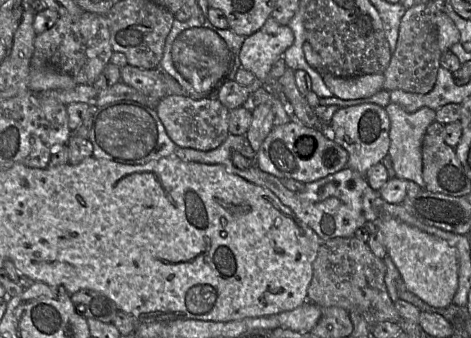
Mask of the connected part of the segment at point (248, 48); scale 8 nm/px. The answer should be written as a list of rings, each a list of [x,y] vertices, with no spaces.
[[[270,16],[260,30],[245,38],[239,54],[241,66],[255,75],[257,84],[264,85],[272,65],[293,43],[294,34],[290,27],[279,24]]]

